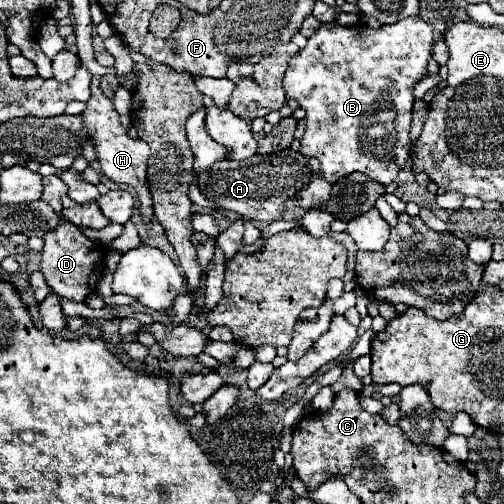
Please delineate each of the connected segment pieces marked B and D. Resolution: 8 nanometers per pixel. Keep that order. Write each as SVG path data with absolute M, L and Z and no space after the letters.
M420 16L404 18L396 24L382 26L380 30L372 30L364 24L340 26L332 20L322 24L314 36L308 38L306 48L290 60L284 76L284 90L288 98L294 98L306 110L306 132L300 138L300 152L320 160L322 176L330 184L352 172L362 172L384 186L396 180L412 152L412 90L416 82L426 76L426 66L432 58L432 44L432 28Z
M60 224L56 230L50 230L44 234L44 250L42 250L42 264L40 270L44 272L44 278L48 286L62 298L72 302L84 302L90 290L94 290L98 280L98 270L102 262L102 250L82 236L82 232L74 224Z

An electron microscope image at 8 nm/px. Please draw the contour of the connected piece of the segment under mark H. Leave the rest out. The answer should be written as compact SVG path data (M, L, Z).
M94 76L92 78L92 98L86 102L86 110L82 112L84 118L84 128L88 132L88 138L92 138L96 142L96 154L98 154L98 162L102 166L102 172L116 184L126 184L132 186L138 194L138 202L140 202L140 216L144 224L150 224L154 218L154 210L152 210L152 194L148 190L148 182L146 182L146 160L150 154L150 148L146 142L134 142L128 136L128 130L122 126L120 116L112 104L112 100L108 100L102 90L100 90L100 78Z

